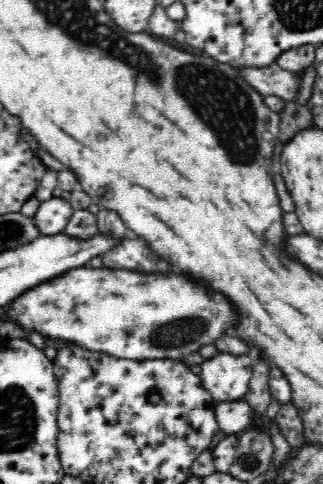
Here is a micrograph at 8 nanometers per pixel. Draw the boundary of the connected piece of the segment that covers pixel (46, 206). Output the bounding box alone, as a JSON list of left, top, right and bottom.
[33,196,73,236]

